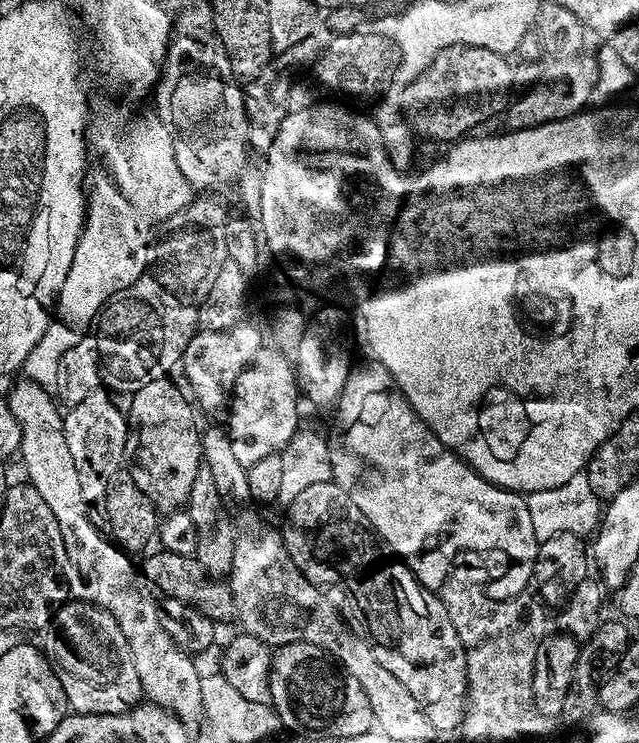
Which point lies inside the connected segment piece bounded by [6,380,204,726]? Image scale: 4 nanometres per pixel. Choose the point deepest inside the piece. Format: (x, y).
(97, 572)

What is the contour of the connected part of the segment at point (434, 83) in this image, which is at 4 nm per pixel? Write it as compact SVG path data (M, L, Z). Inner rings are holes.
M465 44L442 50L438 58L410 84L403 85L404 92L398 97L402 109L402 119L417 137L425 136L428 140L448 140L455 142L467 137L472 128L491 116L499 117L509 103L508 91L512 88L512 68L505 57L498 52L485 48L470 48Z

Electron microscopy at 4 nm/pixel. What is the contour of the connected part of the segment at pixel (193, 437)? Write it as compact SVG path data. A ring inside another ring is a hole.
M165 378L146 382L146 386L131 393L132 405L126 408L126 471L134 480L134 486L146 494L146 498L160 514L173 513L187 505L190 486L202 470L201 433L198 428L196 432L196 420L192 417L193 405L189 397L183 391L180 393L170 381Z

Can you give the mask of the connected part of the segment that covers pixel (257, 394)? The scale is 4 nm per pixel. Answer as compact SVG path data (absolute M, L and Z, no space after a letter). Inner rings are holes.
M261 347L252 363L242 370L242 374L238 374L226 409L230 447L234 449L234 458L238 458L238 462L247 469L254 466L254 462L262 462L262 458L283 452L302 424L300 412L296 409L298 389L293 363L289 357L288 360L284 357L287 355L283 351L272 348Z

